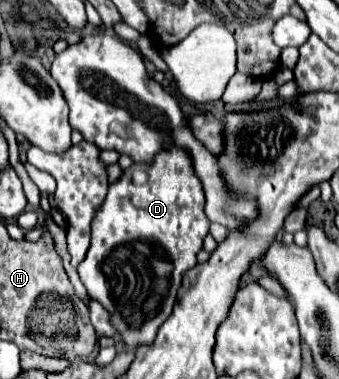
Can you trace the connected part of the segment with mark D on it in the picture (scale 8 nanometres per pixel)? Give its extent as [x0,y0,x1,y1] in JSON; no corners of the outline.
[77,145,209,347]

